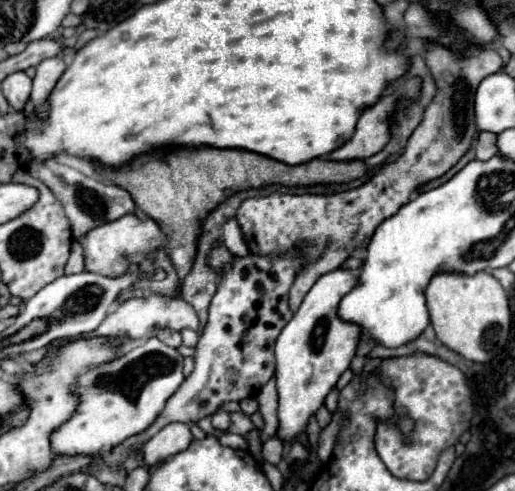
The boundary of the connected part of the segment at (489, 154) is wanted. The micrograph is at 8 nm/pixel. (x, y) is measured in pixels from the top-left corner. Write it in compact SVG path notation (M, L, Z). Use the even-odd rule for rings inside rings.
M480 133L476 143L476 159L488 161L498 153L496 149L496 135L494 133Z

